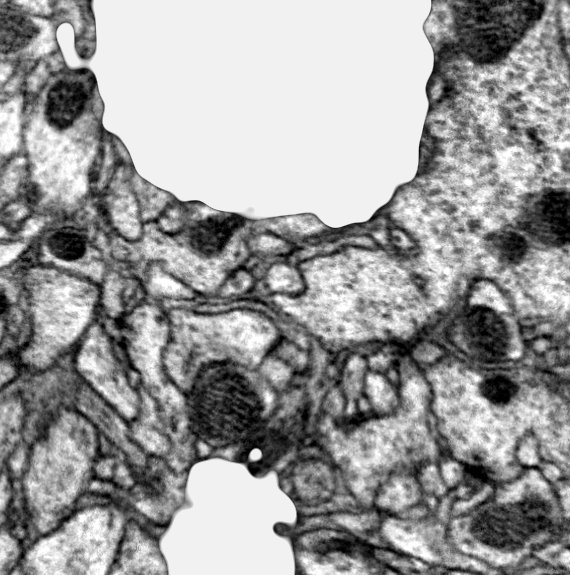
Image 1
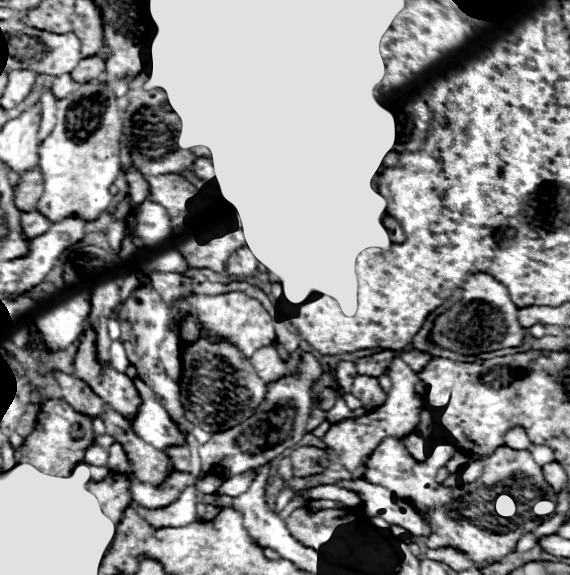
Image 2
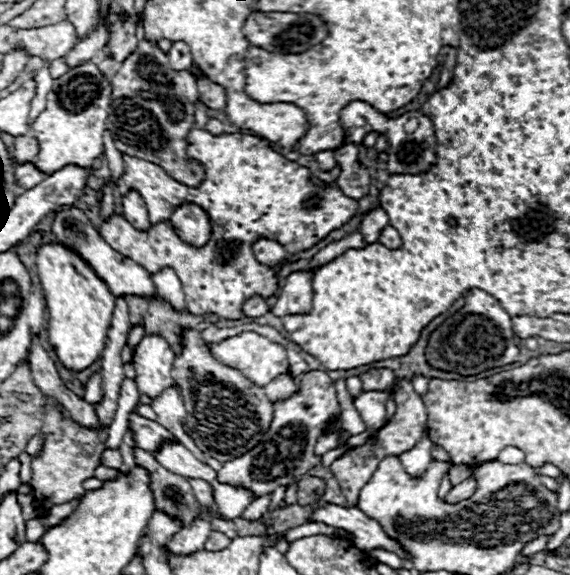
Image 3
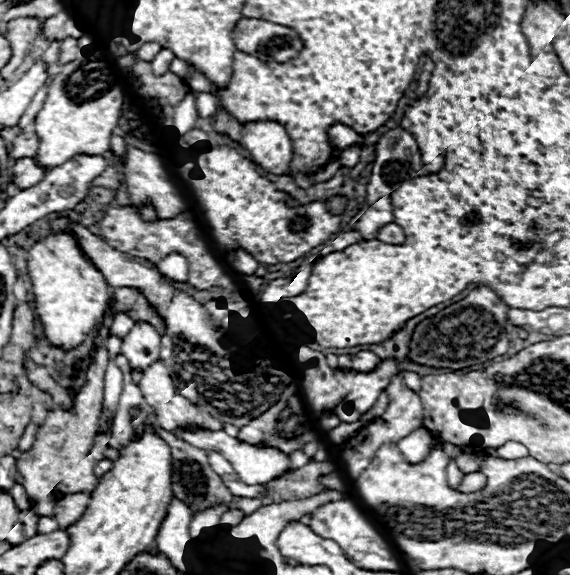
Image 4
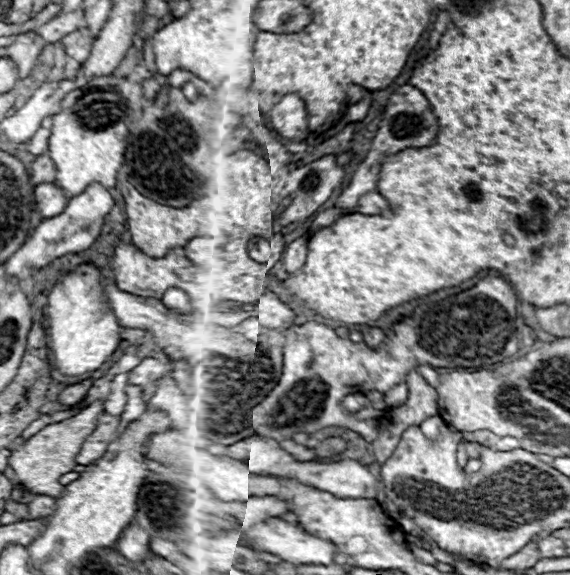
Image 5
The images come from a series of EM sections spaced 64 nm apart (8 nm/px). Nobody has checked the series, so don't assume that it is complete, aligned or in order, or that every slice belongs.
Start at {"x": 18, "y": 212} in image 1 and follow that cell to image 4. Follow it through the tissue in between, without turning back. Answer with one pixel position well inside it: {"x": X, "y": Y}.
{"x": 25, "y": 173}

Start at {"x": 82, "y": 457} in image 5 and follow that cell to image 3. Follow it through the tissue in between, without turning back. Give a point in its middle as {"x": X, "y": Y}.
{"x": 112, "y": 459}

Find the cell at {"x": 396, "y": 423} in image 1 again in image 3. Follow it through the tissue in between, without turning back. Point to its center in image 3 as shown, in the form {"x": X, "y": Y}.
{"x": 356, "y": 468}

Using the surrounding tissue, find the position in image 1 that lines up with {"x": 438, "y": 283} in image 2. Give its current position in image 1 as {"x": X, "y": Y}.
{"x": 444, "y": 286}

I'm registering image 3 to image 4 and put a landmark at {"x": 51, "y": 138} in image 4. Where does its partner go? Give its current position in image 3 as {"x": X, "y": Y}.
{"x": 53, "y": 139}

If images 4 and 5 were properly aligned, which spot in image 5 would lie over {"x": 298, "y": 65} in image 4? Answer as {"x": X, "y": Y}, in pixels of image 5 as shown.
{"x": 312, "y": 32}

